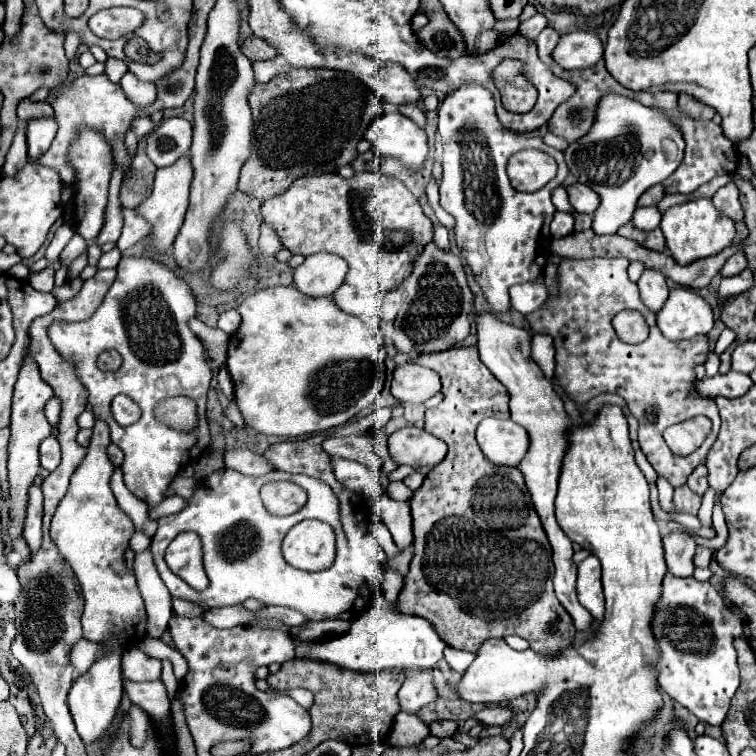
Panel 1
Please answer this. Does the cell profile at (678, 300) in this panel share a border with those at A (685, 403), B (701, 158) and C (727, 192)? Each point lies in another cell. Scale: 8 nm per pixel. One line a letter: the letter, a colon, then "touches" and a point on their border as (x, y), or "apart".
A: touches (671, 339)
B: apart
C: apart

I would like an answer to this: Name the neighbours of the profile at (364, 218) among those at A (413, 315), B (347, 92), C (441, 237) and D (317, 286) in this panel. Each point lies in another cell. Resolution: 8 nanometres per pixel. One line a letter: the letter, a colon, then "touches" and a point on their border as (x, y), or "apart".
A: touches (411, 269)
B: touches (297, 179)
C: touches (431, 232)
D: touches (336, 255)

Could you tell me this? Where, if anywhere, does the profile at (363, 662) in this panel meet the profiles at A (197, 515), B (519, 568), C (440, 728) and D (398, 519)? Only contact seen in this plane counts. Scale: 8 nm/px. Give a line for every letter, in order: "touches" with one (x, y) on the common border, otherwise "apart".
A: touches (360, 614)
B: touches (428, 621)
C: apart
D: apart

